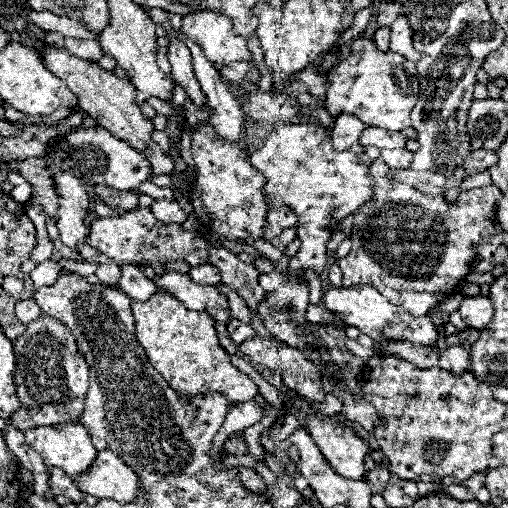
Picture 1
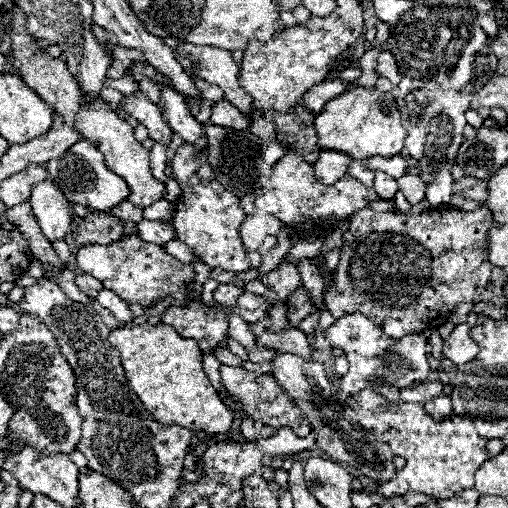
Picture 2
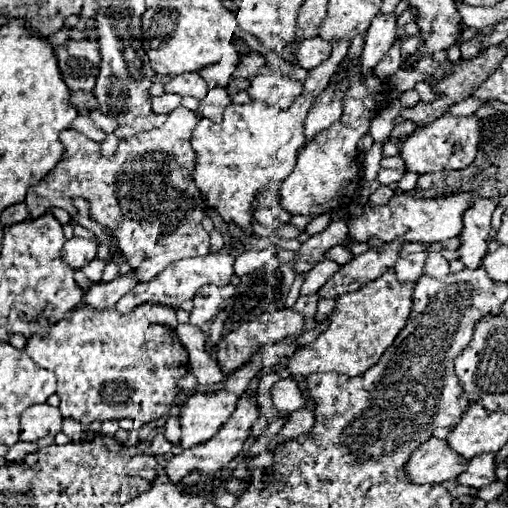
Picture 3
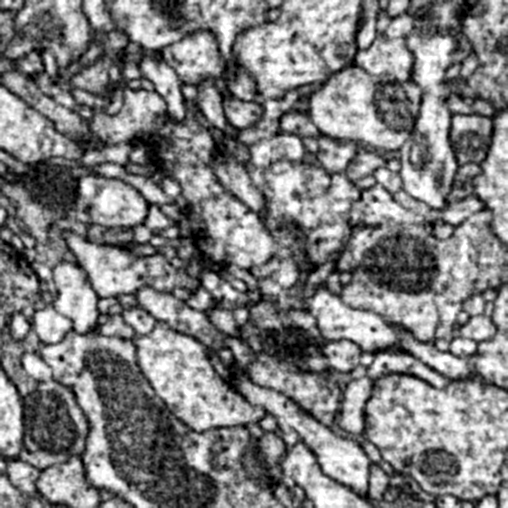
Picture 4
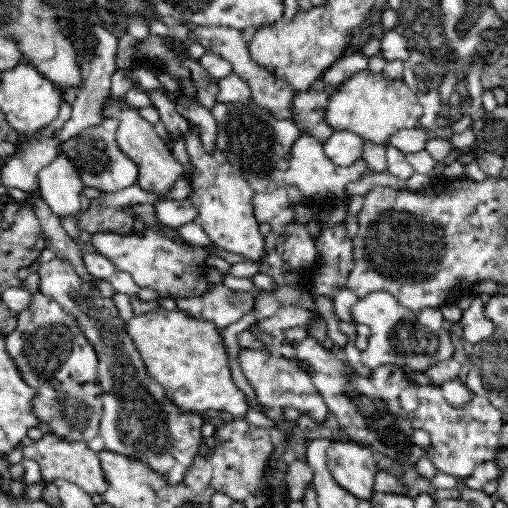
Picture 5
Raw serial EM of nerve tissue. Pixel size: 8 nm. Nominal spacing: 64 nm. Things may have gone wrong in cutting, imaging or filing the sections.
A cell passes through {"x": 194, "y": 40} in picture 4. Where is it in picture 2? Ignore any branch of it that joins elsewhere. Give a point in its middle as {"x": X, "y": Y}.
{"x": 218, "y": 68}

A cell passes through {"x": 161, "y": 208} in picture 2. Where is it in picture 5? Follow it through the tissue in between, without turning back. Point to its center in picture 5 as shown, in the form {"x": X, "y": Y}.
{"x": 183, "y": 188}

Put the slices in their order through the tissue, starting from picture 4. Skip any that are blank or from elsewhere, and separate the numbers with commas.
4, 3, 1, 2, 5

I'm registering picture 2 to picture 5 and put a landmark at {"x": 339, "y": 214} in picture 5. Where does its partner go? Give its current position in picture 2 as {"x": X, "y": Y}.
{"x": 325, "y": 237}

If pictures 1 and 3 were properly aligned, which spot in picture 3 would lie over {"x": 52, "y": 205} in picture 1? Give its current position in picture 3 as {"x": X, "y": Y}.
{"x": 500, "y": 195}

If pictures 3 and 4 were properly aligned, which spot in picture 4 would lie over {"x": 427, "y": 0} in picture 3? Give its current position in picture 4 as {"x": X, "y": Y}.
{"x": 120, "y": 56}

